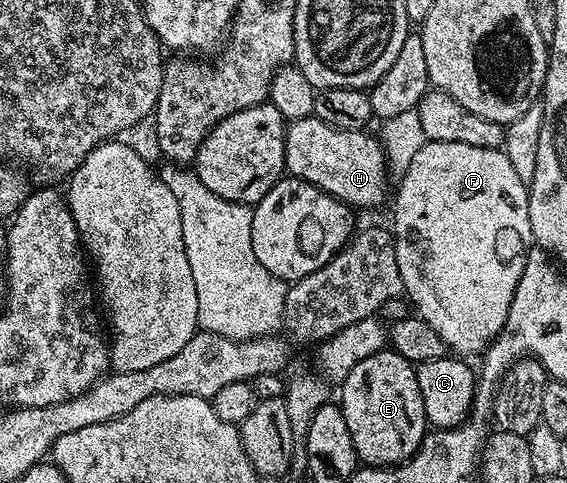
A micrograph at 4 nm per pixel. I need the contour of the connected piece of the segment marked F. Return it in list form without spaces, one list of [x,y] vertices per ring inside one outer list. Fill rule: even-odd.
[[[428,141],[424,147],[417,149],[417,154],[413,156],[413,161],[409,161],[409,169],[405,169],[405,173],[398,180],[399,188],[394,188],[393,199],[395,195],[395,227],[393,226],[393,238],[395,241],[395,252],[397,253],[397,269],[401,269],[401,281],[406,298],[411,298],[415,302],[418,318],[424,319],[429,325],[429,329],[434,329],[437,335],[445,341],[448,352],[454,353],[459,357],[471,357],[467,355],[478,356],[487,350],[487,346],[499,336],[499,330],[505,325],[505,317],[509,313],[509,305],[513,301],[513,293],[517,293],[517,281],[521,281],[521,273],[525,269],[525,261],[527,253],[533,246],[531,238],[531,226],[529,225],[529,201],[527,200],[528,184],[521,181],[521,177],[517,177],[517,173],[513,169],[513,165],[509,165],[509,157],[505,157],[502,150],[494,151],[493,149],[477,149],[477,145],[461,145],[460,143],[446,143],[445,141],[437,141],[436,143]]]

